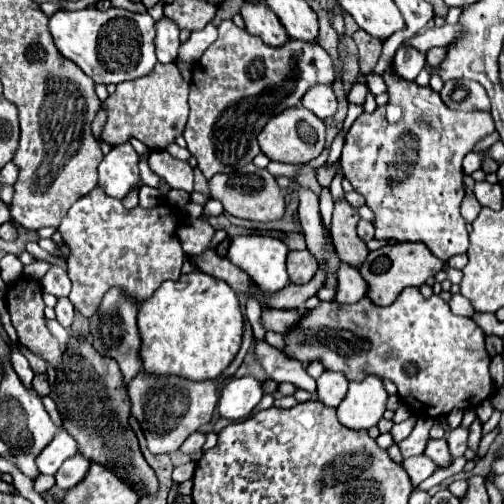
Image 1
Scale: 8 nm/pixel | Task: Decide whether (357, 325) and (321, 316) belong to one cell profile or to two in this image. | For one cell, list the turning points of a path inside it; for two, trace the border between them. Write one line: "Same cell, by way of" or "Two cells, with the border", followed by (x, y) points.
Same cell, by way of (339, 326)

